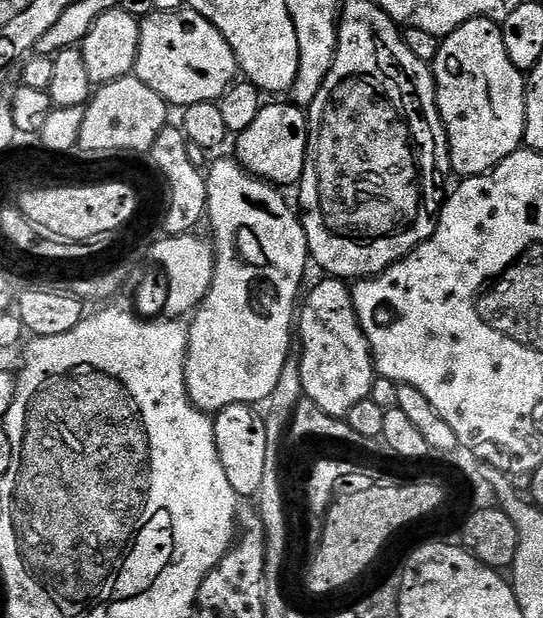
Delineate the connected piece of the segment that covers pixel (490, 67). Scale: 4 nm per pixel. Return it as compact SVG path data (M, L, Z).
M476 17L451 31L438 44L437 57L431 63L437 84L437 110L445 124L449 140L449 158L458 178L477 177L496 167L503 159L522 148L525 140L525 86L522 70L511 63L498 22L490 17Z

